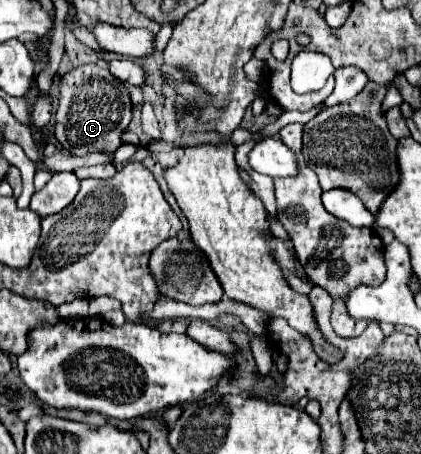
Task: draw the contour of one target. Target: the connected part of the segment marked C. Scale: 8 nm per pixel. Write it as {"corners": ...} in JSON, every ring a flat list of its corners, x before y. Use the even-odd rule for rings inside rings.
{"corners":[[82,65,66,75,60,77,60,89,58,89,58,111,56,111,56,125,54,135,56,141,62,145,62,149,70,151,72,155,86,155,86,153,112,153,120,147,120,131,128,127,132,121,132,101,126,91,126,87,102,65]]}

